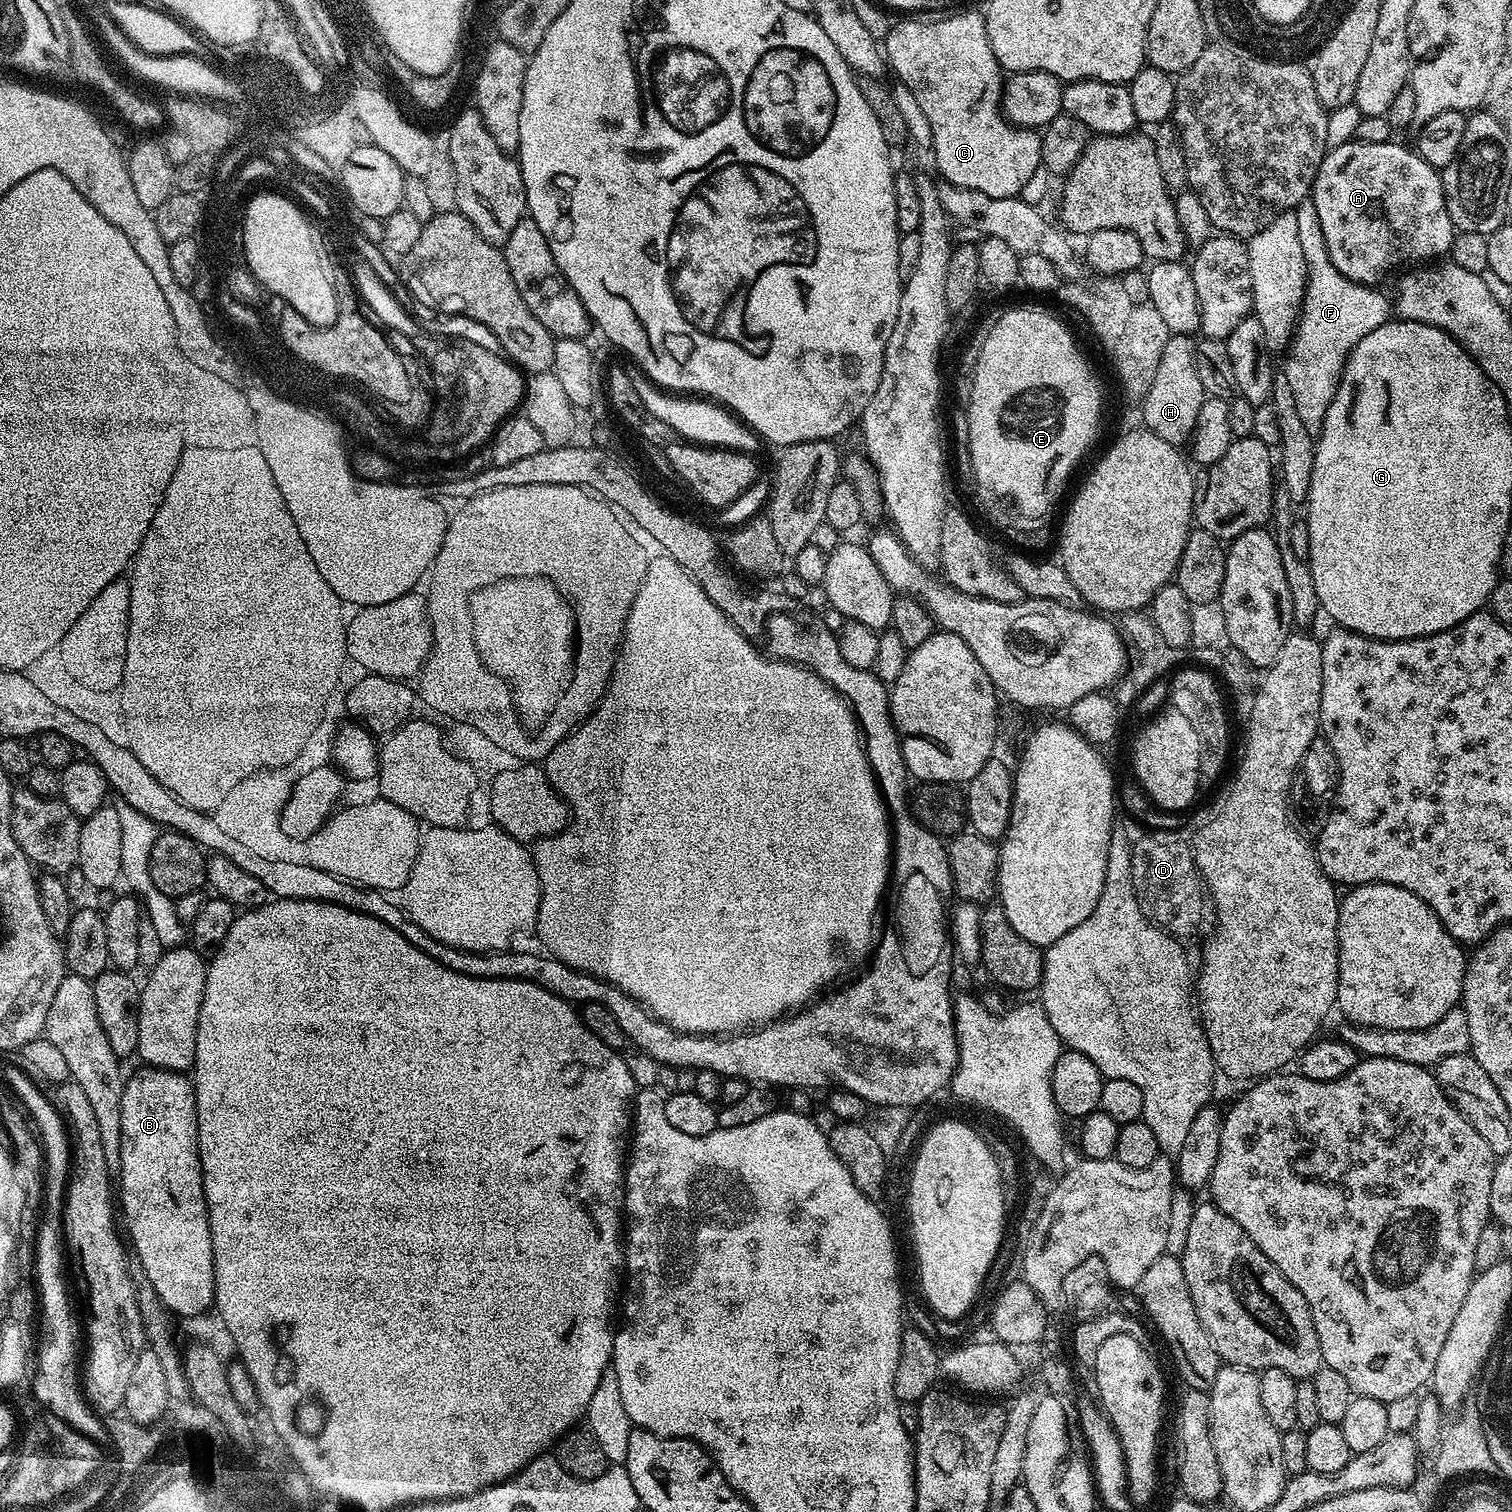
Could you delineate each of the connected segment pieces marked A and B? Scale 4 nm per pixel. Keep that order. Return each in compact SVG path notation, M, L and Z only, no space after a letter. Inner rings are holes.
M1355 138L1349 140L1349 144L1329 147L1324 153L1310 193L1314 210L1318 210L1318 223L1322 225L1322 238L1326 238L1326 254L1330 254L1334 270L1355 284L1376 286L1395 268L1403 269L1417 262L1432 262L1447 257L1457 229L1446 210L1441 173L1431 168L1411 147L1403 148L1395 142L1379 144Z
M141 1067L137 1076L128 1076L124 1093L122 1094L122 1174L118 1181L118 1204L124 1207L122 1220L128 1223L128 1236L131 1251L136 1251L135 1259L142 1266L150 1286L158 1294L158 1298L169 1312L177 1317L185 1318L192 1315L202 1315L213 1307L216 1295L214 1294L214 1254L210 1242L210 1222L208 1221L208 1207L206 1206L206 1194L202 1182L202 1166L200 1165L200 1151L196 1141L196 1089L192 1087L191 1079L183 1072L171 1072L165 1068Z

